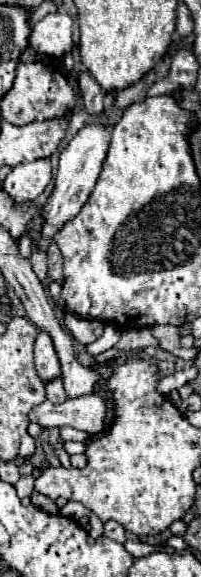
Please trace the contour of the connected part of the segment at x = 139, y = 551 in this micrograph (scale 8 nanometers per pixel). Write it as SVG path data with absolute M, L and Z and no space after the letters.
M127 540L126 543L124 544L124 547L134 558L140 558L149 555L154 551L160 550L164 546L163 545L151 546L139 541L134 542L132 540Z

